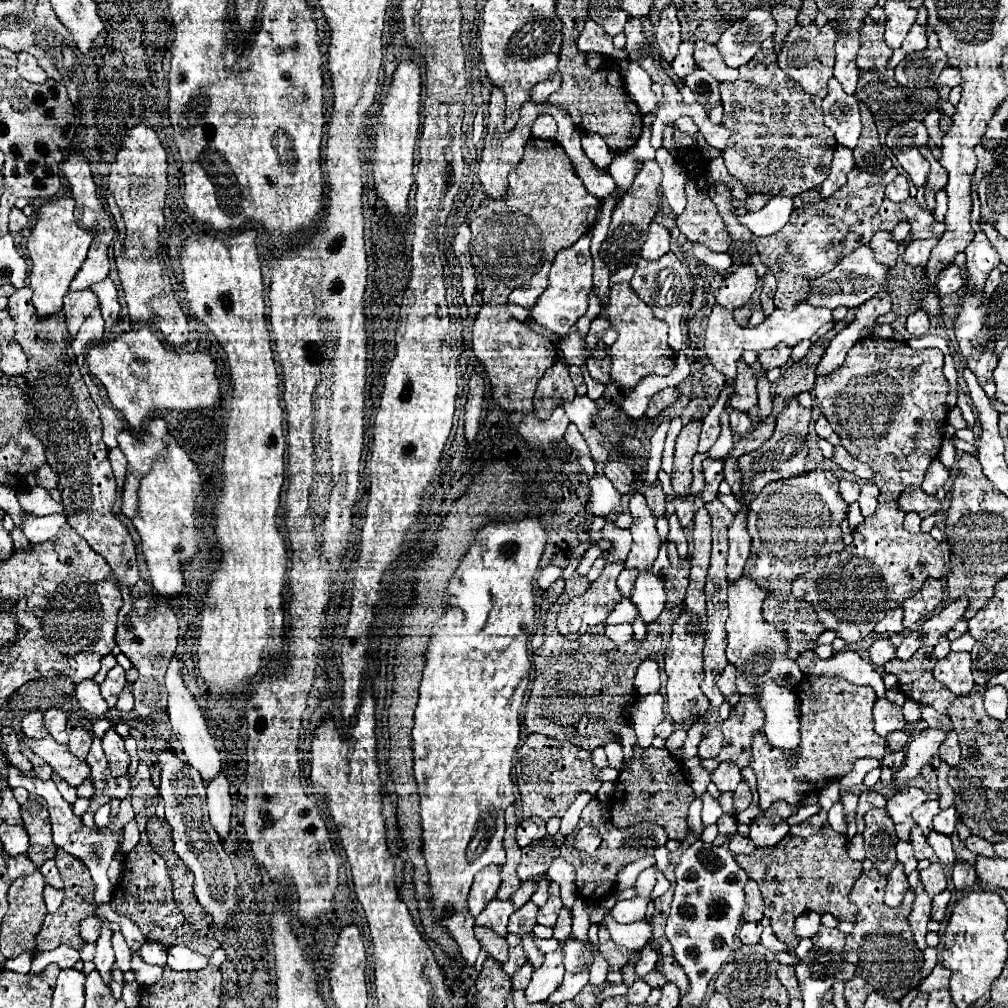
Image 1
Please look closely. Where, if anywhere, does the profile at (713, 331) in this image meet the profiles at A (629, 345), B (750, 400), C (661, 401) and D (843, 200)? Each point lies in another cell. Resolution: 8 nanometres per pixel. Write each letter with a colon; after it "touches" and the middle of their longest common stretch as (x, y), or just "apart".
A: apart
B: touches (736, 368)
C: apart
D: touches (790, 309)

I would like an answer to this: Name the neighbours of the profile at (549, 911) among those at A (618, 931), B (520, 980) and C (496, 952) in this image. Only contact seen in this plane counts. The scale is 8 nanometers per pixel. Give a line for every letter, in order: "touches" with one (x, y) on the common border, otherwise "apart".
A: apart
B: apart
C: apart

